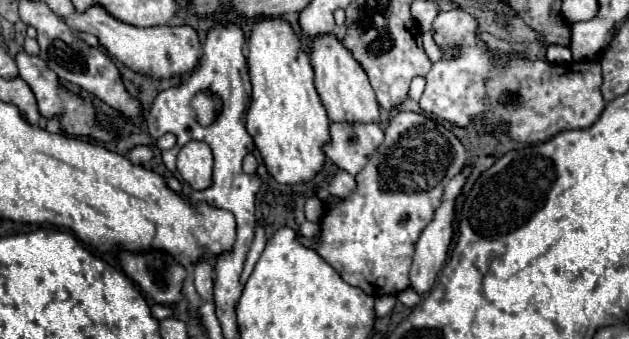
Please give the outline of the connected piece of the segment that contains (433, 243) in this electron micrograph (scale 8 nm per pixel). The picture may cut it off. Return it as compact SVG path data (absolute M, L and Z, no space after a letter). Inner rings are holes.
M466 165L466 167L464 167L464 171L462 171L462 173L458 173L458 175L456 175L448 185L446 185L446 189L444 189L444 199L442 199L440 207L436 209L434 219L428 223L428 227L422 231L422 235L420 235L418 243L416 243L414 263L412 263L412 269L410 269L410 281L412 281L412 289L414 289L418 295L422 295L422 297L430 293L430 289L432 289L432 285L434 285L434 281L436 281L436 275L438 275L440 267L442 267L442 265L444 265L444 261L446 261L448 247L450 247L450 241L452 241L454 201L456 201L456 197L458 197L458 193L460 193L460 189L462 189L462 185L464 185L464 181L466 181L466 177L468 177L470 169L472 169L472 167L470 167L470 165Z

